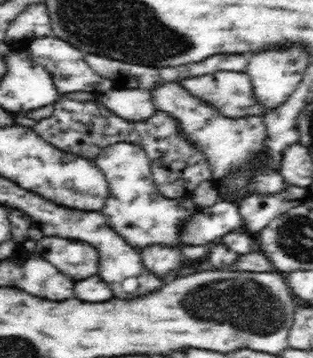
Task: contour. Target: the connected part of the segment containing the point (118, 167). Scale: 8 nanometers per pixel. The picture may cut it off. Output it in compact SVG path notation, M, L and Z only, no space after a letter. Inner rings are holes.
M121 142L102 149L95 159L94 165L99 167L109 183L109 199L101 209L107 223L133 247L149 245L179 245L177 231L183 217L195 213L197 207L191 198L170 199L159 194L152 176L152 166L143 148L132 143ZM191 205L191 209L189 209Z

